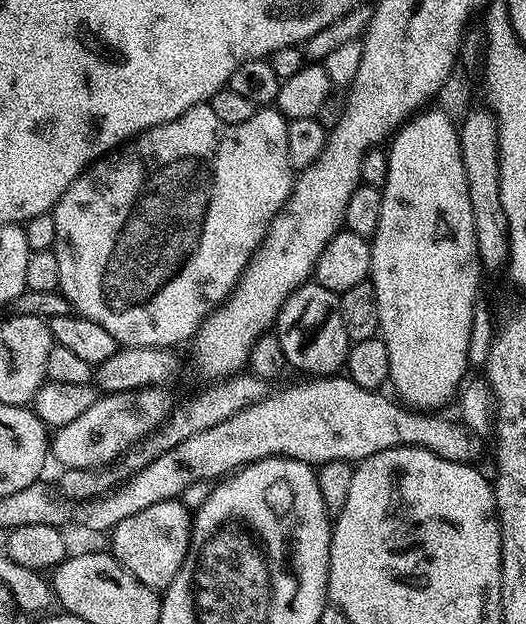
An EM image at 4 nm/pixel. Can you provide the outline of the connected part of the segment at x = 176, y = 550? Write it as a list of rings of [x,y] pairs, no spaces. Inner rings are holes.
[[[178,499],[164,500],[155,506],[147,506],[147,510],[139,510],[139,514],[131,514],[131,518],[123,518],[117,527],[112,529],[112,555],[143,586],[164,590],[179,574],[189,552],[191,539],[191,512]]]

